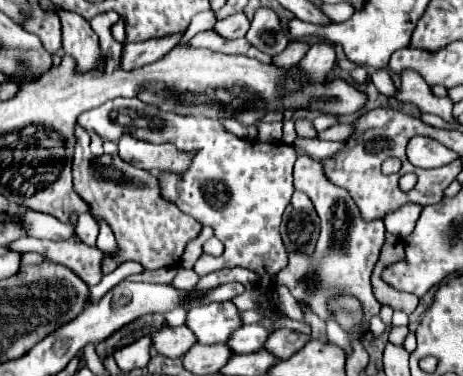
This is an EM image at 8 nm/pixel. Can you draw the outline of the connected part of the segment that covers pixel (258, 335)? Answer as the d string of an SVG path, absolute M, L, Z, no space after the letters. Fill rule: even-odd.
M252 324L252 326L238 328L238 332L234 332L234 336L230 336L226 344L232 348L232 352L248 354L248 352L260 350L262 344L266 342L266 336L268 336L268 330L264 330L258 324Z

